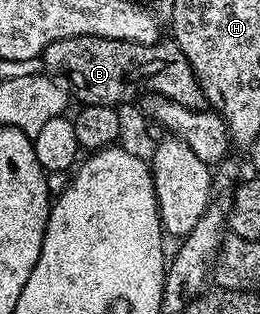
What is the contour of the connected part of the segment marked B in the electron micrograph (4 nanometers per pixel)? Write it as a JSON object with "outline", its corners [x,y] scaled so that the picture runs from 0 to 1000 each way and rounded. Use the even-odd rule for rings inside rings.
{"outline":[[[265,118],[185,143],[154,191],[173,242],[196,245],[319,338],[465,341],[481,322],[535,303],[627,309],[727,347],[792,347],[800,334],[708,162],[692,162],[665,124],[612,124],[592,143],[542,143],[396,118]]]}

